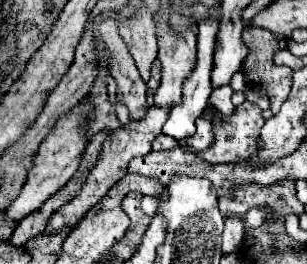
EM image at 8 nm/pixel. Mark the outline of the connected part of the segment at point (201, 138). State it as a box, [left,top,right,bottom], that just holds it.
[180,116,212,150]

